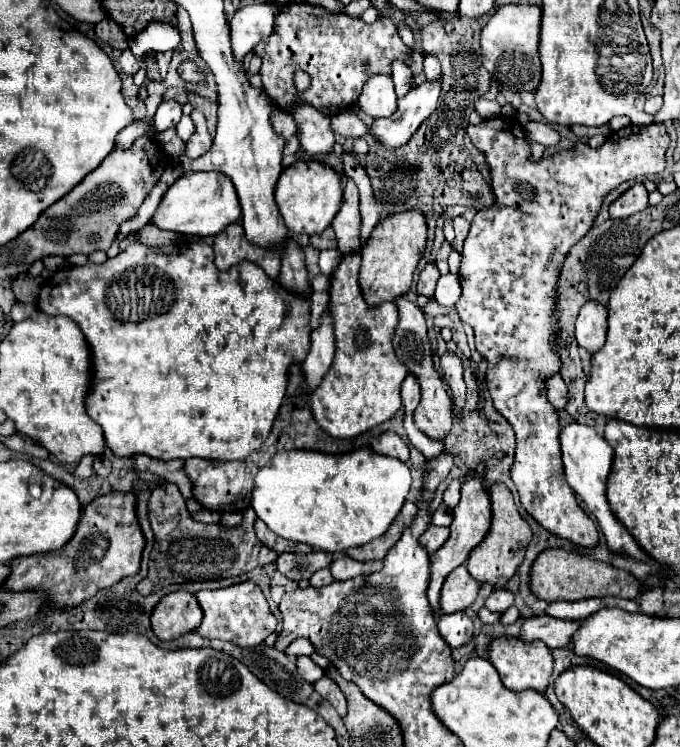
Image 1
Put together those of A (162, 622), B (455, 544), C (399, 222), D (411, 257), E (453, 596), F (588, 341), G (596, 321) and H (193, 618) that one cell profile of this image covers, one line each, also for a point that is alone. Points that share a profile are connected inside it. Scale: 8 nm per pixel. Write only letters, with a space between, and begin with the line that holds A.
A H
B
C D
E
F G

